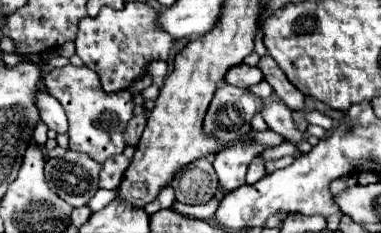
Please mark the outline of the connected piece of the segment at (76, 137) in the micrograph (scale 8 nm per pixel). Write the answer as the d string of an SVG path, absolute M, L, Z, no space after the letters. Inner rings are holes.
M64 65L60 69L52 69L44 77L44 85L48 93L52 93L62 107L66 109L68 123L70 123L70 149L86 153L98 163L104 163L108 157L120 155L126 147L124 141L124 131L128 121L132 119L134 111L134 101L128 91L118 91L118 93L106 93L100 87L100 79L96 71L88 67L74 67L74 65Z

